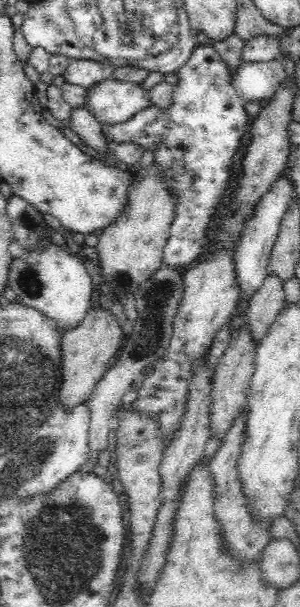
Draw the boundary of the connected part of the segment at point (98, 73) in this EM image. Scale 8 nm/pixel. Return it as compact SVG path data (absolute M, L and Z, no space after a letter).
M74 60L63 73L66 84L88 89L104 80L110 80L115 71L115 63L96 60Z

